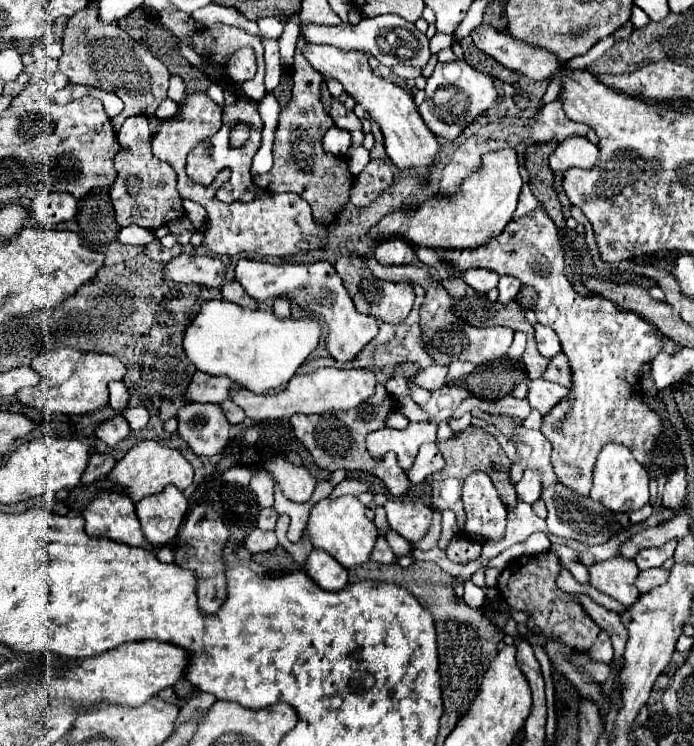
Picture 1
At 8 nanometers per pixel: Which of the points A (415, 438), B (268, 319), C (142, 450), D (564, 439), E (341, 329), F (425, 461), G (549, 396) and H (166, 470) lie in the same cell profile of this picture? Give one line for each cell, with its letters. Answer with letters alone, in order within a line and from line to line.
A
B
C H
D
E
F
G

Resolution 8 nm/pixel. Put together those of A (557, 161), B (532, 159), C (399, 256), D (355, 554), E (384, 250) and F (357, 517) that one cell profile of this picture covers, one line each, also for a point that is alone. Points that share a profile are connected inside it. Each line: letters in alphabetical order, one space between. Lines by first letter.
A
B
C E
D F

